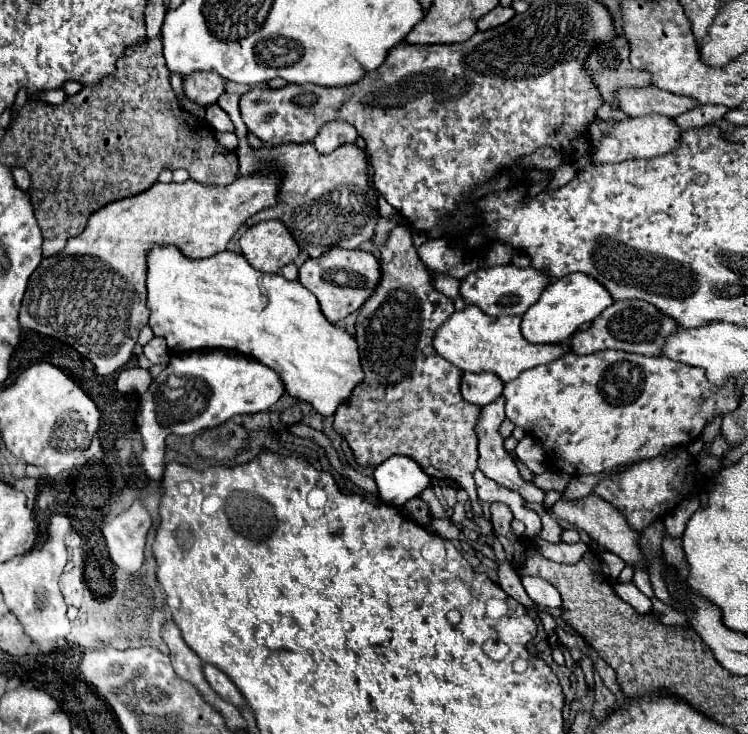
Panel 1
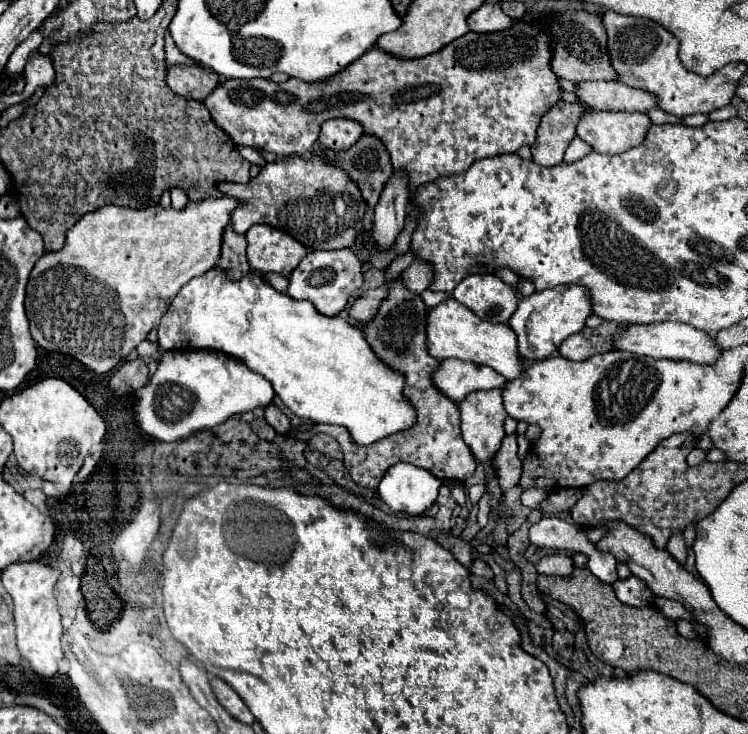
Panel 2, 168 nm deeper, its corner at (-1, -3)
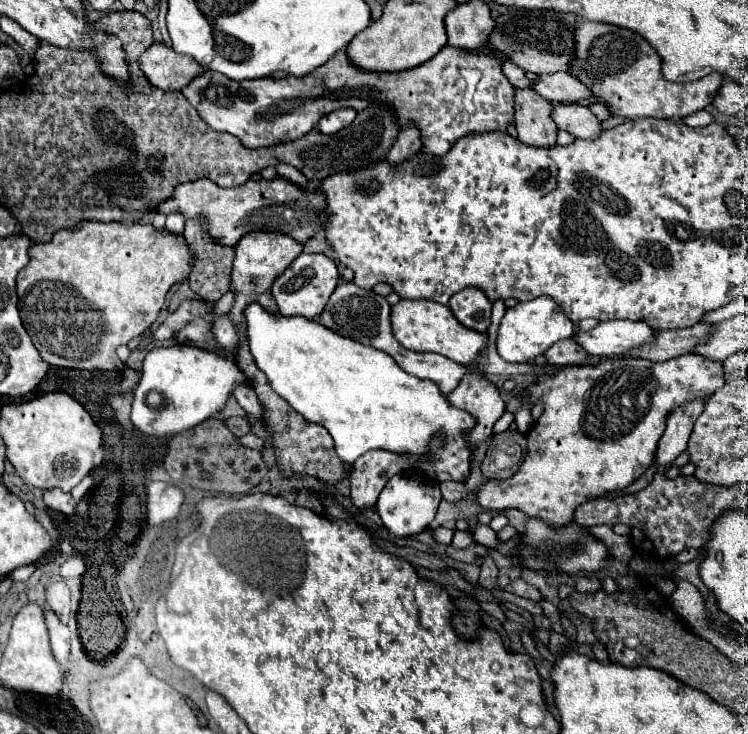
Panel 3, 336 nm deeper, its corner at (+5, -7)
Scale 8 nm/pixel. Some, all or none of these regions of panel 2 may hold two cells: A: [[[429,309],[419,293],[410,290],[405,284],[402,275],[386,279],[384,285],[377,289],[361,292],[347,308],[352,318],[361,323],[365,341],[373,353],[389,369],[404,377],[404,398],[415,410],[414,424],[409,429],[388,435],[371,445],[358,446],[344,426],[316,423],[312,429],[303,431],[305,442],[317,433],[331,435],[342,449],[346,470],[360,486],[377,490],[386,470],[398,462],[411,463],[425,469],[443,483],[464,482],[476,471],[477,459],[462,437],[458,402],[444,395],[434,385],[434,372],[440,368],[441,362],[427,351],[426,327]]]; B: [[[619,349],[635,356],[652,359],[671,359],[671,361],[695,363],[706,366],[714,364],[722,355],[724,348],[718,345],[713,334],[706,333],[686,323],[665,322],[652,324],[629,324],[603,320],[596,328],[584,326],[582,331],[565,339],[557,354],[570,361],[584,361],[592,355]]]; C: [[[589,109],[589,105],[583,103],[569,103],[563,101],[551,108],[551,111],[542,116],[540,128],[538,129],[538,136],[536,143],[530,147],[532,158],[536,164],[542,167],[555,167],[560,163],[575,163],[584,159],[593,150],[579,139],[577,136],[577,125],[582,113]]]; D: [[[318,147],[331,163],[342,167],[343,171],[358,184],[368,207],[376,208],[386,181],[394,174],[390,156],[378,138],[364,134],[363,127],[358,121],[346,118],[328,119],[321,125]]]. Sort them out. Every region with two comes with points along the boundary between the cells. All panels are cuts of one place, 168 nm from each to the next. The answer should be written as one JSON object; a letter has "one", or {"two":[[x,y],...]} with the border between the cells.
{"A":{"two":[[384,285],[386,295],[378,304],[374,316],[362,327]]},"B":{"two":[[631,326],[627,326],[614,338],[615,348]]},"C":{"two":[[577,136],[565,148],[563,161]]},"D":{"two":[[363,133],[354,144],[342,150],[335,151],[325,147],[321,149]]}}

